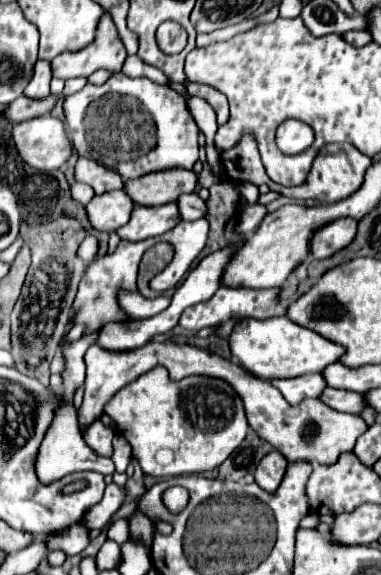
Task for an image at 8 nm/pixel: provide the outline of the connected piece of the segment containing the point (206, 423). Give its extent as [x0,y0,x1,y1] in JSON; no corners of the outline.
[105,367,249,477]

